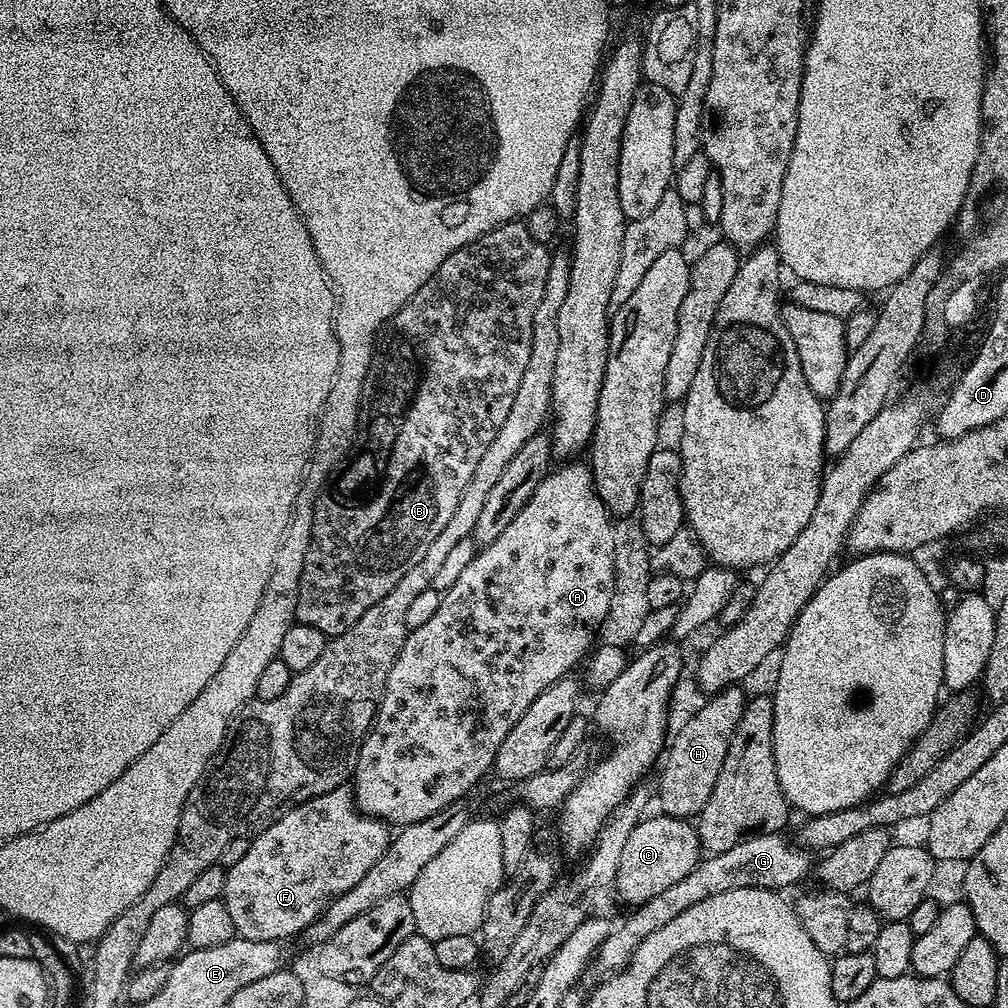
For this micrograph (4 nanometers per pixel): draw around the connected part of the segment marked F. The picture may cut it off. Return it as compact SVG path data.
M341 786L321 796L296 804L278 822L274 822L264 832L251 837L249 850L240 862L226 871L223 901L237 933L247 940L273 940L284 942L287 936L299 937L310 927L350 886L370 871L370 866L382 858L390 839L389 825L373 816L365 816L356 808L352 789Z

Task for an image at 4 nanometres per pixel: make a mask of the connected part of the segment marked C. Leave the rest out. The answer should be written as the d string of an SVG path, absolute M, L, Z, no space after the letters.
M645 815L638 826L630 830L630 839L626 846L622 846L614 892L628 906L650 902L650 898L674 886L681 878L686 878L686 874L690 874L690 870L694 870L694 866L702 859L700 833L695 823L679 816L652 815Z

